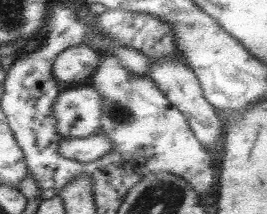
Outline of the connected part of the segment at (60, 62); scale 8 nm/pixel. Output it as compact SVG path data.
M87 44L67 47L53 60L53 77L63 88L86 83L101 62L101 52Z

